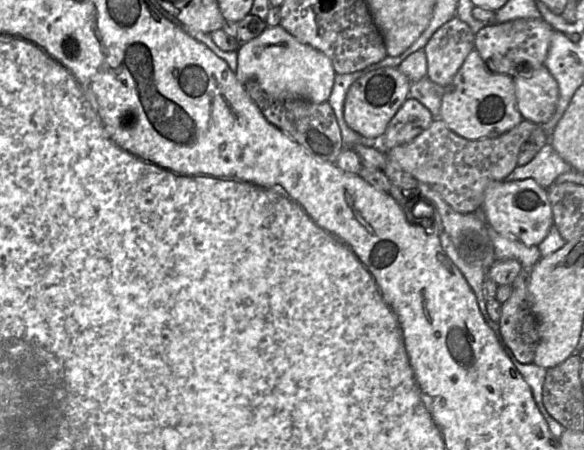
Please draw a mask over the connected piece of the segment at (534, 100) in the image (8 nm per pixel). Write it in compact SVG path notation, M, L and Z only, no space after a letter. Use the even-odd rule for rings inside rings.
M544 65L518 71L513 83L517 107L524 120L539 126L553 116L558 102L558 85Z

